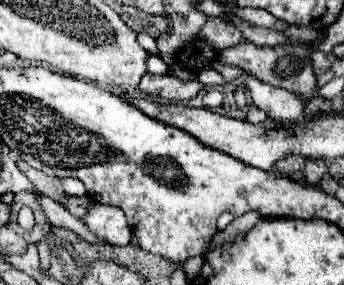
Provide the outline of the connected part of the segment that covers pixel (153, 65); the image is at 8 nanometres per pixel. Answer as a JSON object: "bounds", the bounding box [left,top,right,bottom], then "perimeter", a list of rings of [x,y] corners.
{"bounds":[148,56,168,74],"perimeter":[[[150,56],[148,58],[148,72],[152,72],[152,74],[168,74],[168,66],[160,56]]]}

